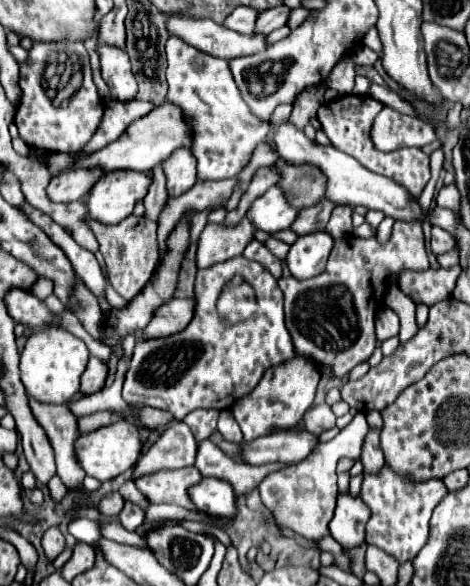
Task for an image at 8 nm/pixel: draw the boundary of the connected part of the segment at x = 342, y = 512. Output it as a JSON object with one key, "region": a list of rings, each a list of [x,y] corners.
{"region":[[[349,493],[339,495],[335,517],[329,523],[331,537],[343,547],[343,551],[351,551],[365,543],[365,523],[369,521],[369,507],[357,497]]]}

